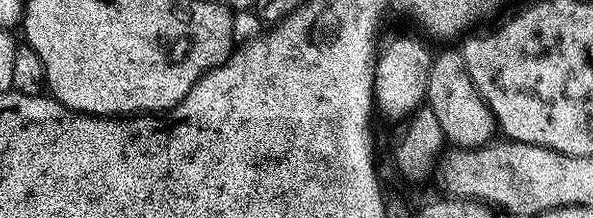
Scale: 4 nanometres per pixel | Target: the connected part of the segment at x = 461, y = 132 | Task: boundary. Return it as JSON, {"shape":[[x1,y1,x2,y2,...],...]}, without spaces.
{"shape":[[458,49,434,55,431,71,427,77,425,102,433,112,433,116,437,116,444,139,452,147,461,150,478,150,482,146,492,145,494,138,491,137,497,134,495,117,487,107,487,101,477,92,462,53]]}

